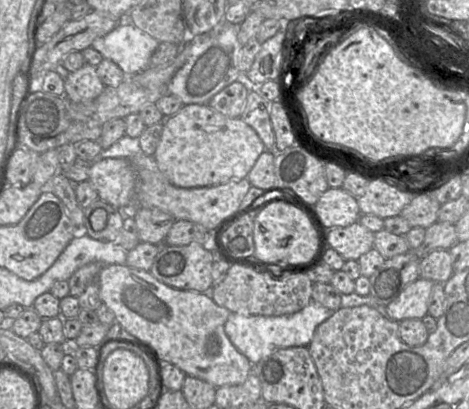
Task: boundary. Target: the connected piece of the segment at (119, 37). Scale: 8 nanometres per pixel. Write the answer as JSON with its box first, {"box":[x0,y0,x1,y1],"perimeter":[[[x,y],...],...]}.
{"box":[90,18,160,77],"perimeter":[[[126,18],[108,34],[96,38],[90,47],[103,58],[116,63],[126,77],[149,67],[149,61],[160,43],[135,27]]]}

